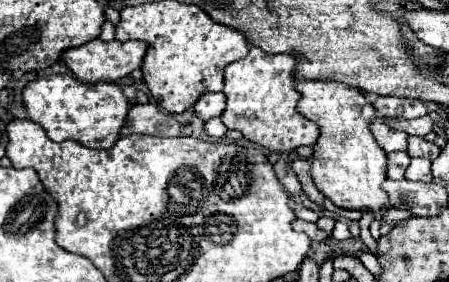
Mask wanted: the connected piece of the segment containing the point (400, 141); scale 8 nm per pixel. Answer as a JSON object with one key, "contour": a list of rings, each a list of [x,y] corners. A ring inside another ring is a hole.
{"contour":[[[378,118],[372,122],[372,134],[374,134],[376,144],[384,152],[402,152],[408,146],[408,134],[404,134],[404,132],[392,132],[390,126],[386,126]]]}

